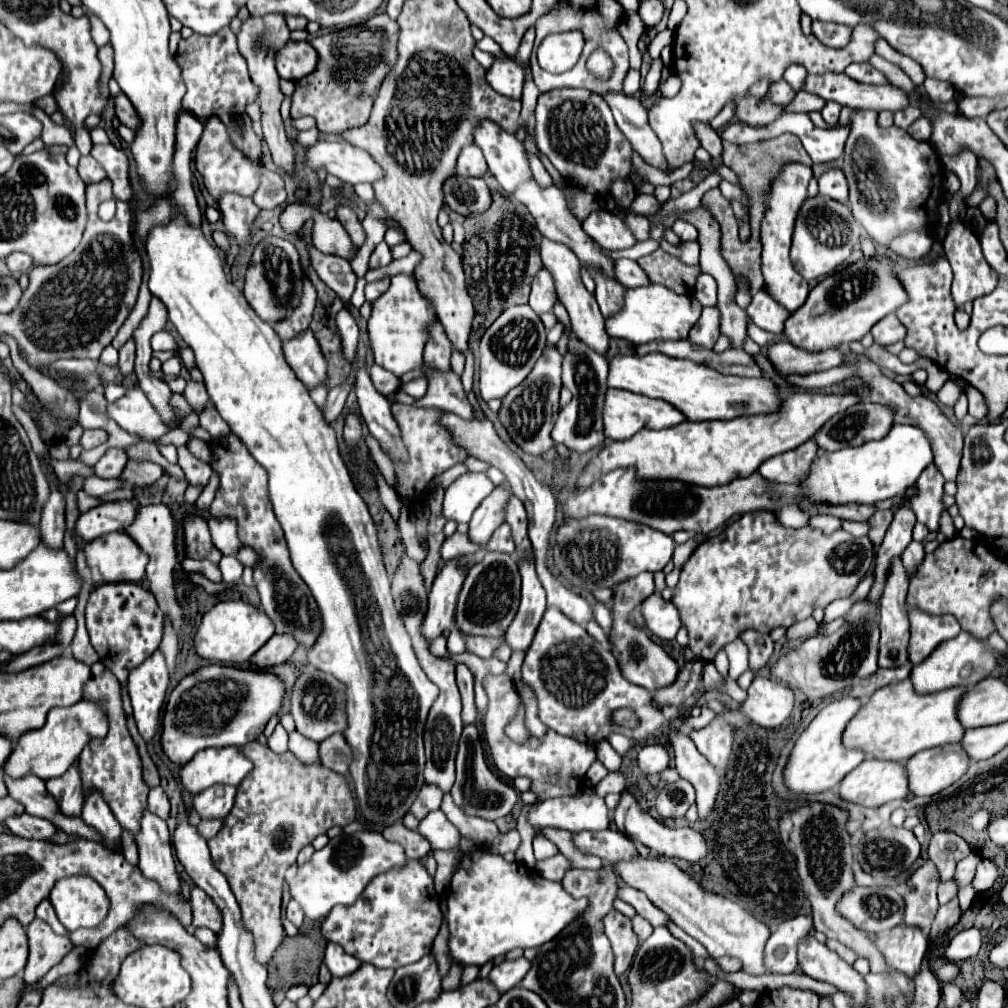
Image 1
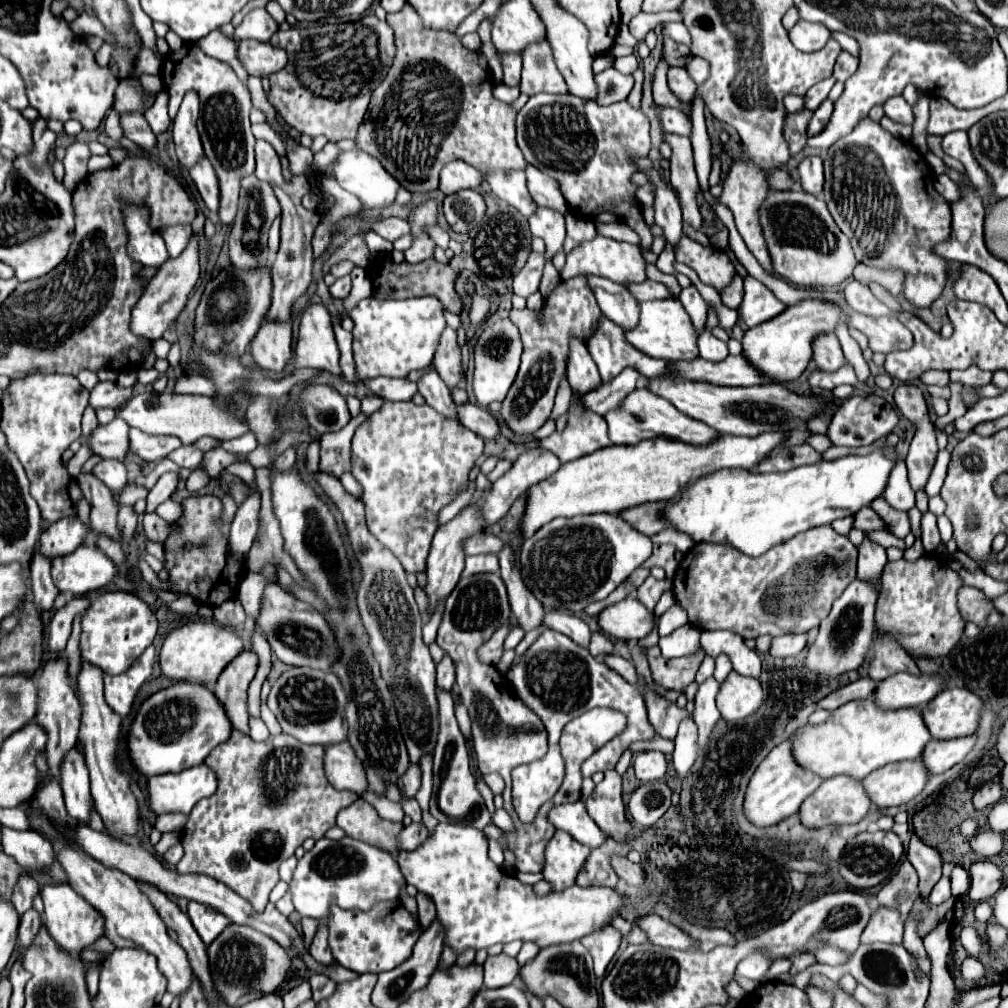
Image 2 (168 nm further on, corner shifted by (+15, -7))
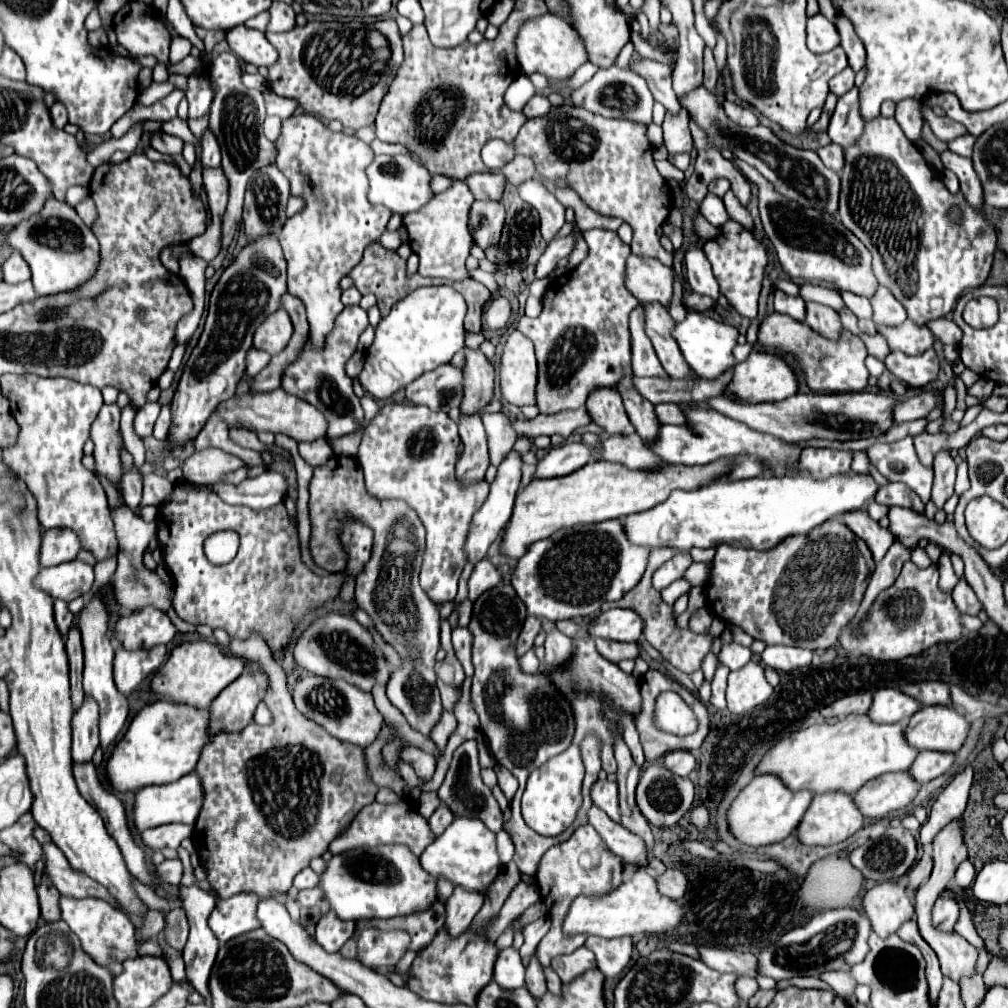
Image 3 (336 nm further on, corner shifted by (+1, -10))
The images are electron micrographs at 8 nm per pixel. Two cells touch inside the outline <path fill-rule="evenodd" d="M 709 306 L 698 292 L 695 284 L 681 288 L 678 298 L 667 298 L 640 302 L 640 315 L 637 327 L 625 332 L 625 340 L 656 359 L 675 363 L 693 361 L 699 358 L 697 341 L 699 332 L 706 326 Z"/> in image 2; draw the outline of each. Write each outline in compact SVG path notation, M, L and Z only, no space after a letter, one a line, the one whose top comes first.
M695 284L681 288L681 293L678 294L678 300L681 301L684 310L688 312L690 320L693 323L693 328L696 328L697 332L704 330L709 306L698 292L698 288L695 287Z
M667 298L640 302L640 315L637 327L625 332L625 340L656 359L675 363L678 361L693 361L699 358L697 341L699 332L693 328L688 312L684 310L678 298Z

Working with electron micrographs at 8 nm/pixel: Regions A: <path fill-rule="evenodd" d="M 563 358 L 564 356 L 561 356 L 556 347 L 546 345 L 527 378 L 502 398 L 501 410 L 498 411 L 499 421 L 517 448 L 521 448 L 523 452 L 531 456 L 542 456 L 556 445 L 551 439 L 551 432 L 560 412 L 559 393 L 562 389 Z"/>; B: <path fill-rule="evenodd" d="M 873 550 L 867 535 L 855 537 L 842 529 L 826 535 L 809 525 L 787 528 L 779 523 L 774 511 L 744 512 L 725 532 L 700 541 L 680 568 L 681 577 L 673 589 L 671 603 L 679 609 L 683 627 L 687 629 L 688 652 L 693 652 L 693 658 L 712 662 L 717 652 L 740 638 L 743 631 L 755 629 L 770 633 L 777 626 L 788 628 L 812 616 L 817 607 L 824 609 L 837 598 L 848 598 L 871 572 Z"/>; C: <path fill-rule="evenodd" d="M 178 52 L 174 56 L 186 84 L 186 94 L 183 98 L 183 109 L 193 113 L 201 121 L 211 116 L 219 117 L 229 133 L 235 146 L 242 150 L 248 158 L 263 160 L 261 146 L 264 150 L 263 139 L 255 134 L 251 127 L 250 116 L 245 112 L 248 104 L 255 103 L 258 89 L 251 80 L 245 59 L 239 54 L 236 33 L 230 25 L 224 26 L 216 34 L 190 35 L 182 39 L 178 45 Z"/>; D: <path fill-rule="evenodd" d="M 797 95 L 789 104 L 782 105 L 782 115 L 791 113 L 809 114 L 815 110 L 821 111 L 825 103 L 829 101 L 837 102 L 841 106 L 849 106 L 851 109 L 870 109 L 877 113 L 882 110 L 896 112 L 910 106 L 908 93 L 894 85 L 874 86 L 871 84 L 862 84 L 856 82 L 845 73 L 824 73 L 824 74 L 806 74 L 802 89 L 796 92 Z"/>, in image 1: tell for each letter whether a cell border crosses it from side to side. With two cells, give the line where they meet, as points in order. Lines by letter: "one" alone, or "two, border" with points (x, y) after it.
A: one
B: one
C: one
D: two, border (801, 90), (814, 93), (826, 101)

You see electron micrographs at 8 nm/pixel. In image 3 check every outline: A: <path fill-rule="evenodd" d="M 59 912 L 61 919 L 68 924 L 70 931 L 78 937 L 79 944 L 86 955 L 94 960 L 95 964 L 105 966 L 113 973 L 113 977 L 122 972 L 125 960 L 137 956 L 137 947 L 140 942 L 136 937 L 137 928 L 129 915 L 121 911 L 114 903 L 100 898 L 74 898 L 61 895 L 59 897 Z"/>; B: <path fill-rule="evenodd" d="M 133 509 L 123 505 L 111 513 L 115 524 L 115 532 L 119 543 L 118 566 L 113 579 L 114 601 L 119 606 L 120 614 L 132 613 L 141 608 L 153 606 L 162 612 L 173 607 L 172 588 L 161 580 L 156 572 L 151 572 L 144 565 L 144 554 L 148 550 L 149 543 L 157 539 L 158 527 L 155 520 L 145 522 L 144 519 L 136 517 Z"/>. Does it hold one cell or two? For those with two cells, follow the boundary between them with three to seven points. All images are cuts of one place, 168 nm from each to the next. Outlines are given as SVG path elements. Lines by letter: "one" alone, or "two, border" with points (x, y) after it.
A: one
B: one

